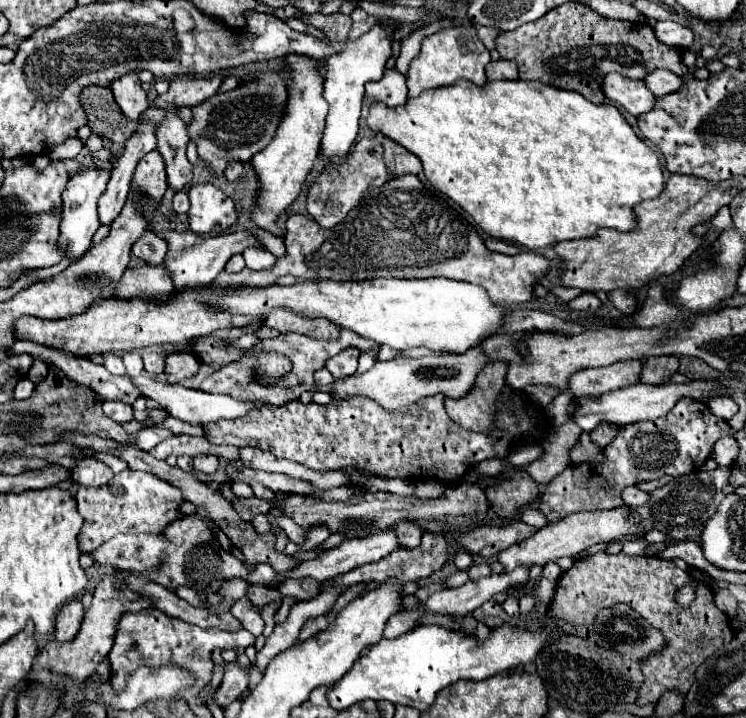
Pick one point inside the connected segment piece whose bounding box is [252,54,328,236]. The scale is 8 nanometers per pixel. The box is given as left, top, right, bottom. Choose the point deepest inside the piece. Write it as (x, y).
(282, 167)

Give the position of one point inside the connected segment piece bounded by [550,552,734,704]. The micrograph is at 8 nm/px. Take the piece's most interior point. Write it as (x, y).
(648, 583)

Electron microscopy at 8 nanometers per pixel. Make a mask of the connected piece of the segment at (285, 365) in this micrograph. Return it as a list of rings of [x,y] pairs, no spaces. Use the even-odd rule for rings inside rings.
[[[262,352],[254,356],[254,366],[256,366],[256,380],[264,386],[282,380],[292,370],[290,358],[276,352]]]

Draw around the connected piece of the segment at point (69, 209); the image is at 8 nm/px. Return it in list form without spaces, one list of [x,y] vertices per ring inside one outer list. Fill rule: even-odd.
[[[102,168],[82,170],[68,180],[66,190],[62,192],[62,224],[60,224],[60,244],[66,252],[66,258],[82,258],[90,250],[92,236],[100,228],[98,198],[104,194],[108,180],[110,170]]]

